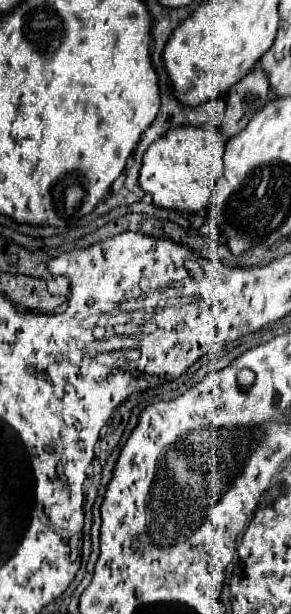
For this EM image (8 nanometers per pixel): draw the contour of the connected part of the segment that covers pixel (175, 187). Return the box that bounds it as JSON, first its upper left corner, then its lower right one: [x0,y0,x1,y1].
[138,127,224,211]

